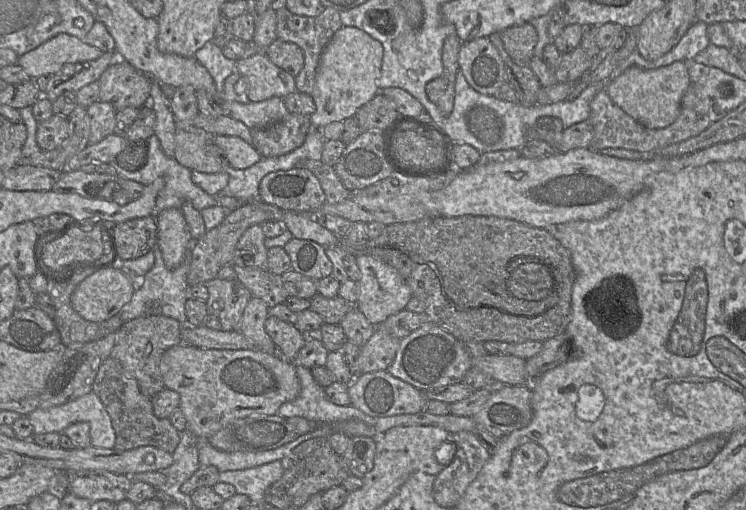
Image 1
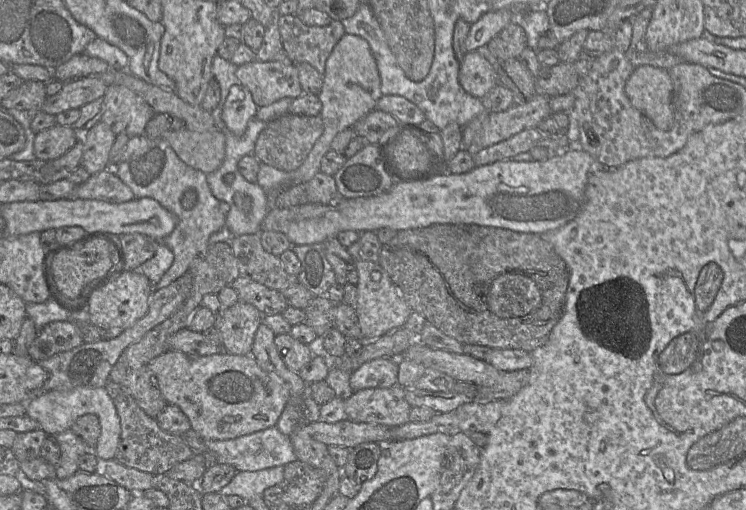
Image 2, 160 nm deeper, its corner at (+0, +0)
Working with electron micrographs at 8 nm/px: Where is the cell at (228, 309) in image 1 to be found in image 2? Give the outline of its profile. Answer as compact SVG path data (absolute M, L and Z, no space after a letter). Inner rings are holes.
M238 301L215 314L225 352L249 355L257 328L263 322L263 314L253 305L243 301Z

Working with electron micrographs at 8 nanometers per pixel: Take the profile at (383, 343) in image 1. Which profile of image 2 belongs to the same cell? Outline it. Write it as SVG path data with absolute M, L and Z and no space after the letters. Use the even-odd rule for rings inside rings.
M377 358L352 372L350 384L354 392L368 388L390 388L398 384L398 359Z

